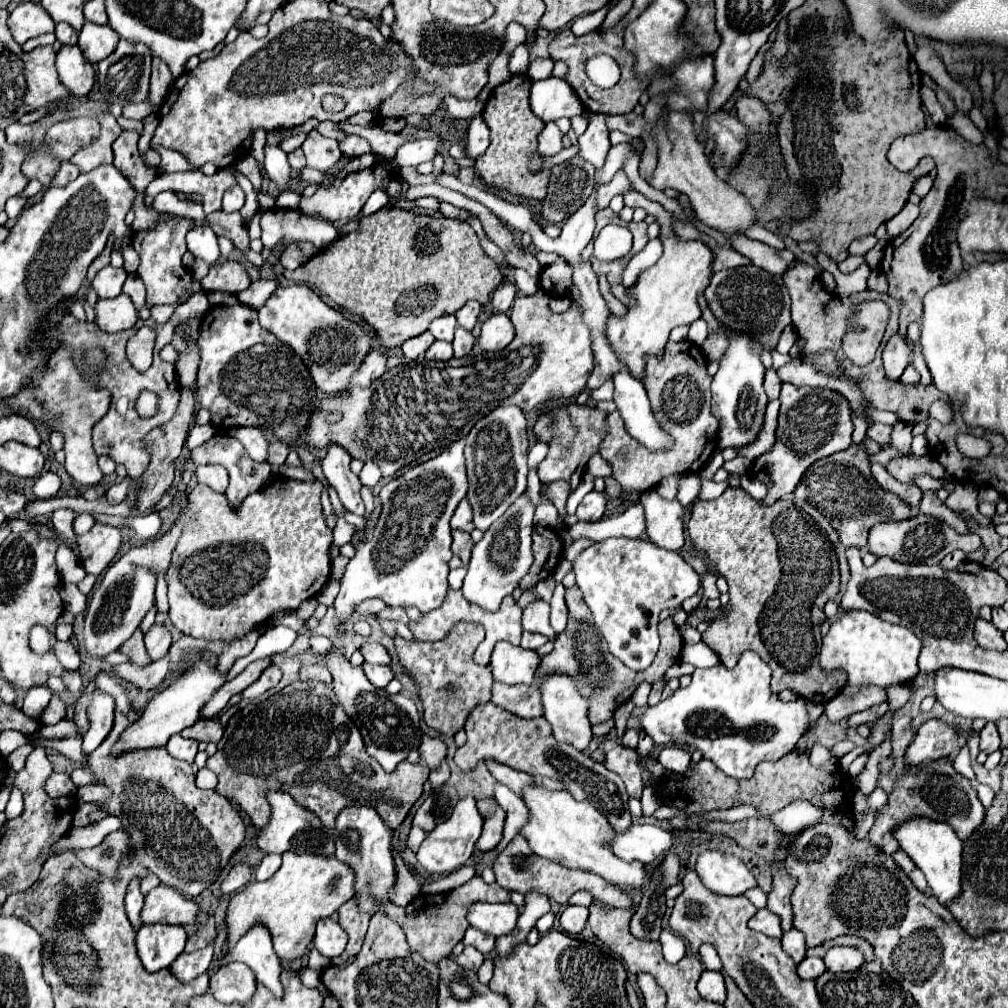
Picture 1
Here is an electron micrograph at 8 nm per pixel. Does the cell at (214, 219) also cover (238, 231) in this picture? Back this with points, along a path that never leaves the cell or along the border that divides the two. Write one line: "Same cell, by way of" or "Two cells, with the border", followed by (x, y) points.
Same cell, by way of (226, 223)

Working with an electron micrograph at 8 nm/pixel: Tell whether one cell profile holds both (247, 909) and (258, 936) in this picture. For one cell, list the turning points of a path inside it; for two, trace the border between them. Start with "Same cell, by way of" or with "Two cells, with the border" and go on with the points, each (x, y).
Two cells, with the border (222, 956), (228, 955), (238, 943), (238, 940), (254, 926), (264, 925), (269, 930), (274, 952), (276, 952), (281, 961)

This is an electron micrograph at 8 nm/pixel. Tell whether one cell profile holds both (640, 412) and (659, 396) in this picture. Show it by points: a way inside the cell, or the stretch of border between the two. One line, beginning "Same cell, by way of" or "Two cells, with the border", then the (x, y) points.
Two cells, with the border (672, 438), (656, 420), (643, 381)

